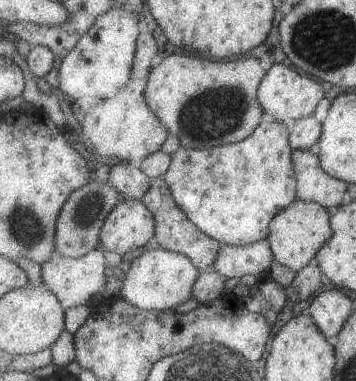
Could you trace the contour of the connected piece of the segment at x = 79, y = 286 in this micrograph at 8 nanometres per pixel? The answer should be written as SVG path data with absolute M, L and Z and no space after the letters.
M102 249L90 252L81 258L71 258L56 253L43 265L43 278L46 288L54 292L62 302L64 309L89 304L93 295L102 292L110 267L106 264L106 254Z

